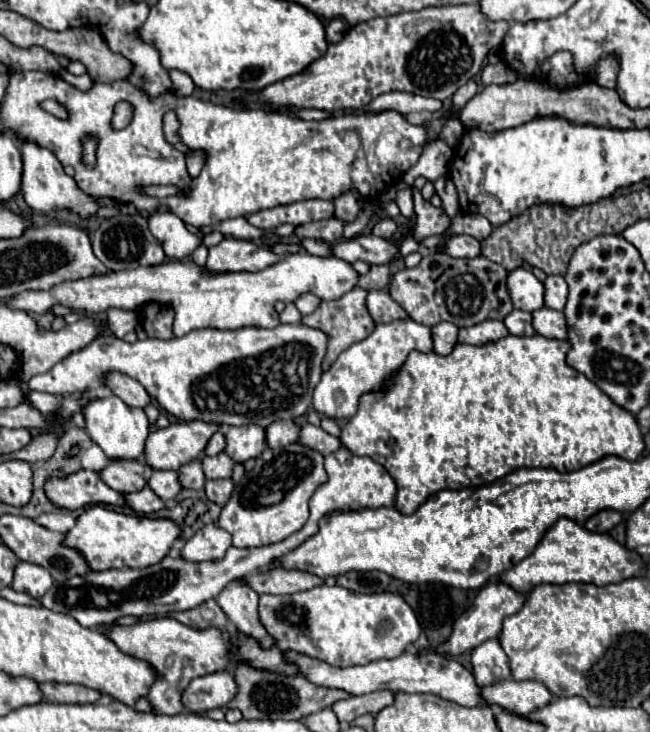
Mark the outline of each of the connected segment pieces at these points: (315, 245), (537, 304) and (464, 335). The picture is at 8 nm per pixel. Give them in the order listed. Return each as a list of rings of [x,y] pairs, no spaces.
[[[301,238],[301,246],[309,252],[309,254],[315,254],[315,256],[331,256],[329,254],[329,246],[321,240],[313,240],[313,238]]]
[[[515,268],[507,276],[507,290],[513,308],[533,312],[543,308],[543,284],[525,268]]]
[[[485,320],[467,328],[459,328],[459,342],[463,344],[487,344],[487,342],[495,342],[499,338],[505,338],[509,332],[503,326],[503,322],[499,320]]]

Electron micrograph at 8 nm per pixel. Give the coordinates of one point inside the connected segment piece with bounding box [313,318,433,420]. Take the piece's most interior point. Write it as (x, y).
(364, 367)

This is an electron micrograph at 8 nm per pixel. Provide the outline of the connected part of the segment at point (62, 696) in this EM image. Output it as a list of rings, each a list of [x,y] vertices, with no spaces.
[[[43,682],[39,684],[39,688],[45,702],[57,702],[57,704],[91,704],[101,696],[99,692],[79,684]]]

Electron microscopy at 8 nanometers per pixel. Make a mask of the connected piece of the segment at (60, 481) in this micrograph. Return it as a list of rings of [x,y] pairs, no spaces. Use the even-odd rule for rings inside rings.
[[[77,470],[65,478],[47,478],[45,496],[57,508],[79,510],[89,504],[113,504],[125,506],[123,494],[111,490],[97,472]]]

